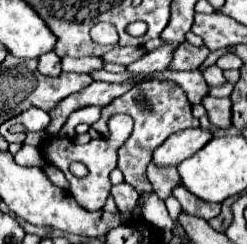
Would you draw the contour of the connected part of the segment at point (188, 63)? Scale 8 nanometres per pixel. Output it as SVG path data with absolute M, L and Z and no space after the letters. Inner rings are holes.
M180 44L174 54L172 54L172 62L168 66L168 70L196 70L208 56L208 50L196 48L192 44Z

